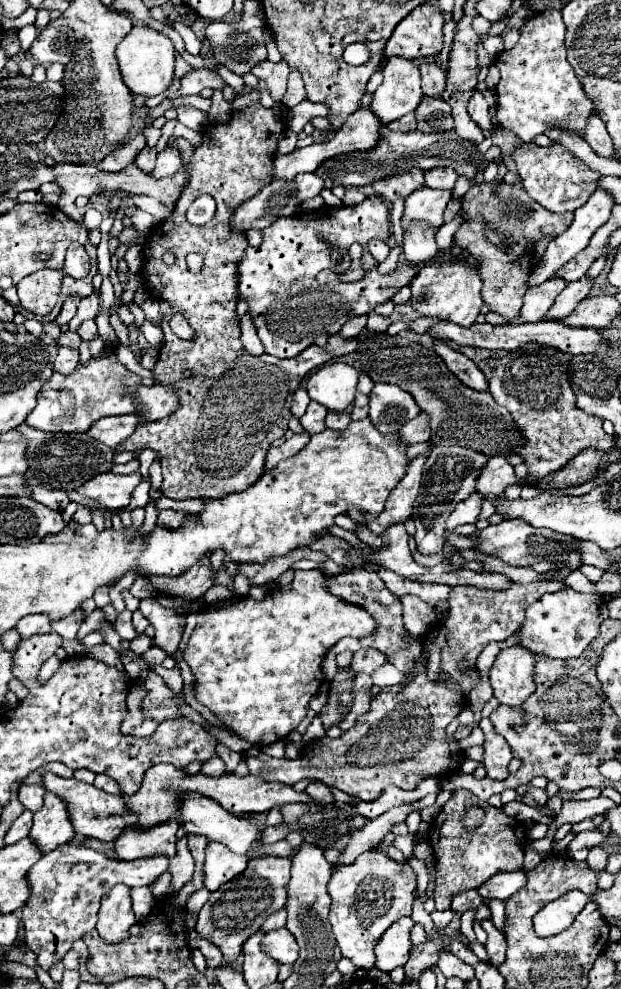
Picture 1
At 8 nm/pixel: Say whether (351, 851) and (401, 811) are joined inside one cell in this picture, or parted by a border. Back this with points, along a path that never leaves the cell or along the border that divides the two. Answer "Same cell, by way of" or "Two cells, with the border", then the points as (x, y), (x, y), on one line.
Same cell, by way of (375, 828)

